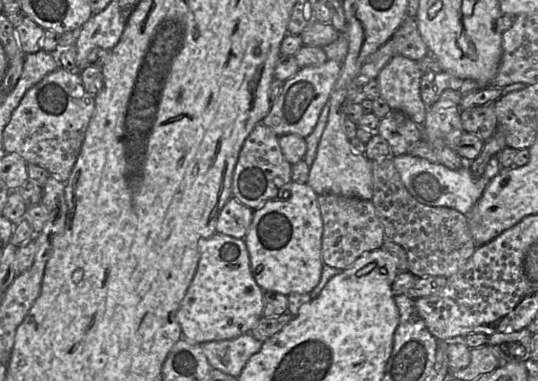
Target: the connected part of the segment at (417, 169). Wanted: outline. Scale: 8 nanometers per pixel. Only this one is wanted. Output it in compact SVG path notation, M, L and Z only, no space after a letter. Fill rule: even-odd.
M409 154L393 157L393 163L404 186L415 200L431 207L452 208L464 215L470 213L483 195L489 181L501 171L497 158L493 156L484 174L481 177L475 177L469 169L470 162L464 161L464 166L457 170L451 170L440 163L431 163L427 159Z

